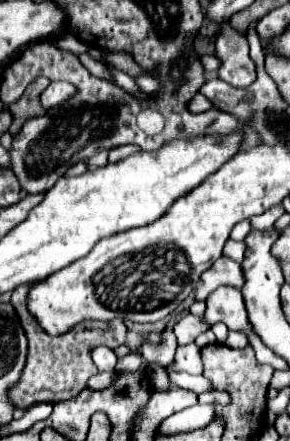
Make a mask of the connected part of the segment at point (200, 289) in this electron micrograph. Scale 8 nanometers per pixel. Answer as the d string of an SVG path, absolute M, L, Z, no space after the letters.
M220 256L202 276L194 290L196 300L206 300L216 288L220 286L232 286L242 288L244 286L244 270L238 262L234 262L228 256Z

